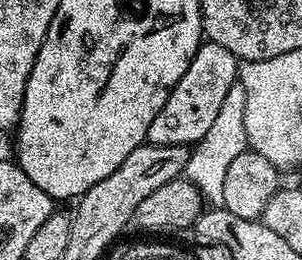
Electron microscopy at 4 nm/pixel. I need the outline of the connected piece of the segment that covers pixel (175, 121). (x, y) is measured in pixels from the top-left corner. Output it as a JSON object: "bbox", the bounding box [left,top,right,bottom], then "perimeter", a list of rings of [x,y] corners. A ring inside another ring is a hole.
{"bbox":[146,40,240,148],"perimeter":[[[209,40],[203,41],[196,56],[192,56],[192,64],[188,64],[188,72],[180,76],[168,100],[164,100],[164,108],[156,112],[156,120],[152,120],[152,128],[148,128],[146,133],[146,142],[152,146],[180,145],[189,148],[197,144],[219,115],[224,96],[239,81],[239,65],[240,59],[228,52],[228,48],[220,48],[220,44]]]}

